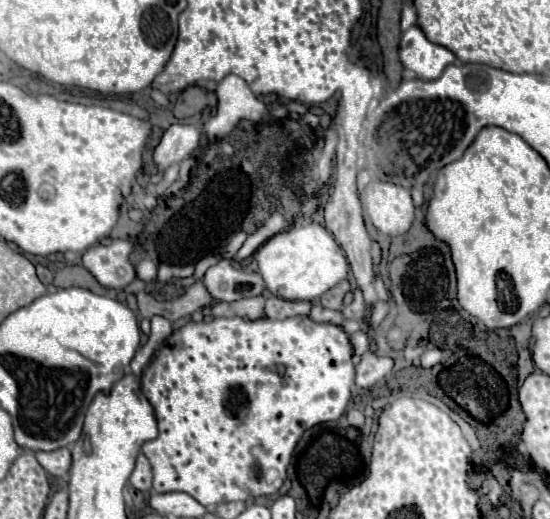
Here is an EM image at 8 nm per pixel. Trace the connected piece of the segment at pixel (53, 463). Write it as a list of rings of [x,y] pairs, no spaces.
[[[66,447],[58,451],[36,451],[36,459],[54,477],[64,477],[72,465],[72,455]]]

